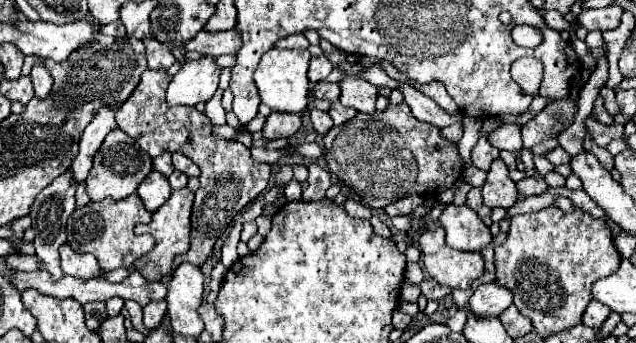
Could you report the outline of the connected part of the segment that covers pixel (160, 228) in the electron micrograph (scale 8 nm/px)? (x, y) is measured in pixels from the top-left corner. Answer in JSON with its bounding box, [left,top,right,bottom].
[135,187,193,281]

